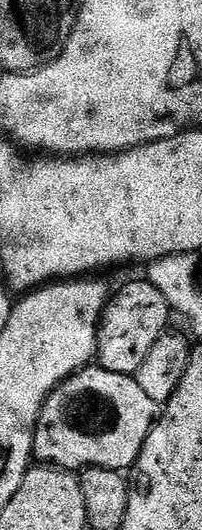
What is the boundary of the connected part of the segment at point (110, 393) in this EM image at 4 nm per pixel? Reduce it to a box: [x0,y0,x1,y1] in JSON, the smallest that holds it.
[33,365,159,473]

